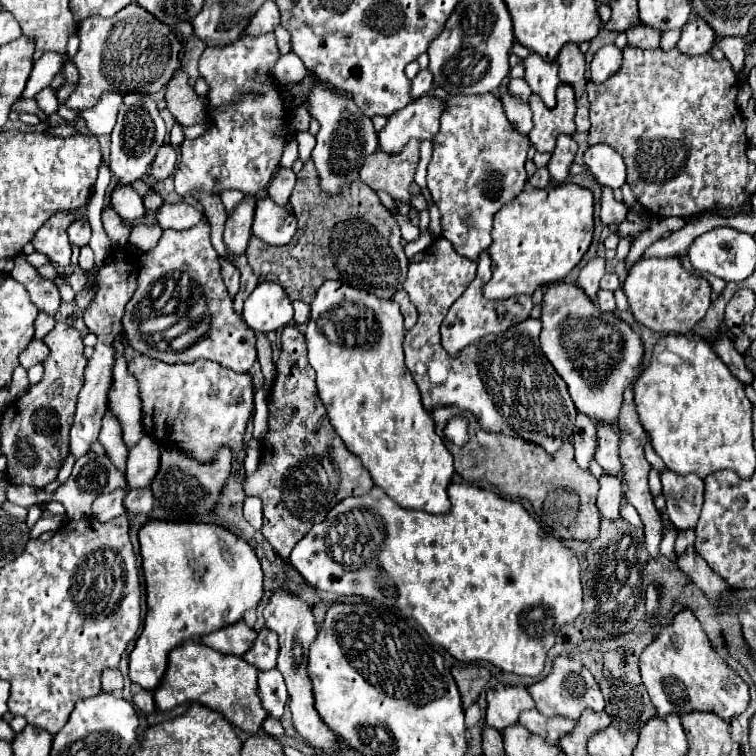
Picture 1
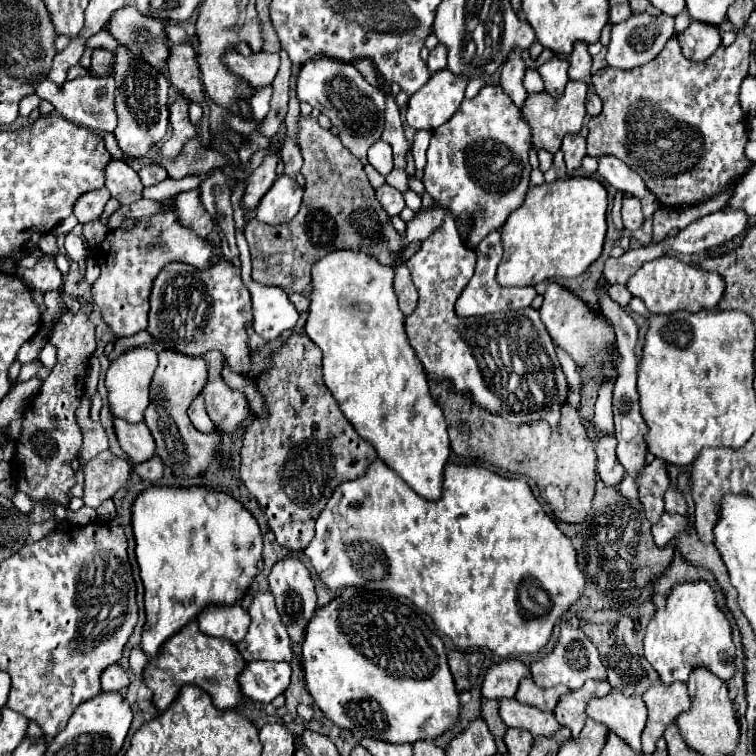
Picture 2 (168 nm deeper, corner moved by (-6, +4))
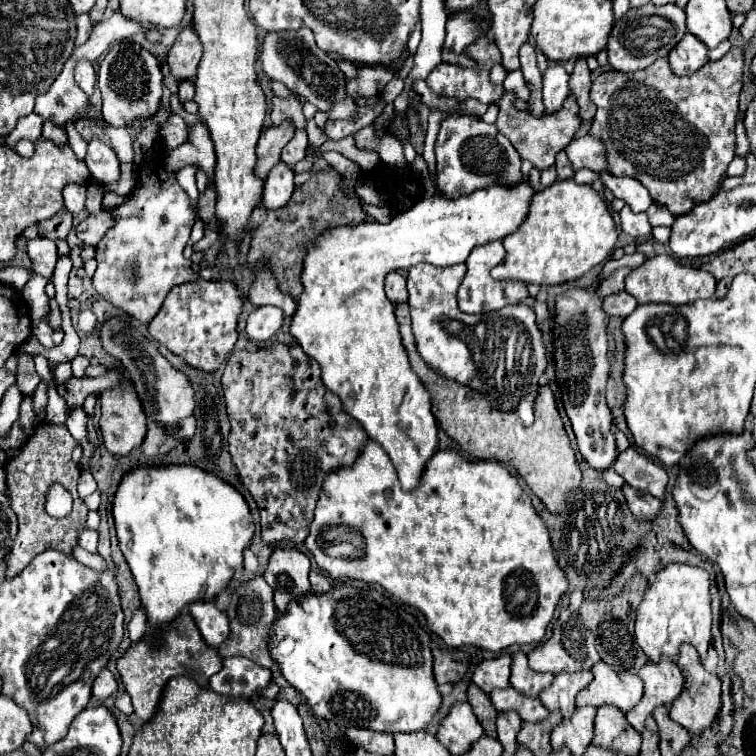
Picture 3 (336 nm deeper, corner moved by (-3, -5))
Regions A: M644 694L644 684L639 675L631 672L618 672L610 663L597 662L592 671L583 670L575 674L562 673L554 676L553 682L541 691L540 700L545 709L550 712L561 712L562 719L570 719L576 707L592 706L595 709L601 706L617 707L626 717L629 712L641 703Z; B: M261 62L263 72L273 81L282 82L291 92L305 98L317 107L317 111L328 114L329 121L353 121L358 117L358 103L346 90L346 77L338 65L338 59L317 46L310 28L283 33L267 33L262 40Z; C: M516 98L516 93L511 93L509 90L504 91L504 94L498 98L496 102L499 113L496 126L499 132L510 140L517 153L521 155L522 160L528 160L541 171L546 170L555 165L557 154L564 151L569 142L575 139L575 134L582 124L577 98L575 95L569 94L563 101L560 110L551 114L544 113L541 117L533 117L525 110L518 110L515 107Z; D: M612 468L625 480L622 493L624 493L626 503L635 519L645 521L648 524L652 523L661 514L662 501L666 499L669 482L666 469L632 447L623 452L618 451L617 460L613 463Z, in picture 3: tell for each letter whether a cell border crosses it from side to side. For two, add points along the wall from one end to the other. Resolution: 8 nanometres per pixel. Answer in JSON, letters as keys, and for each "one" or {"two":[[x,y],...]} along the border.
{"A":{"two":[[592,670],[593,679],[575,697],[576,706]]},"B":"one","C":"one","D":{"two":[[625,483],[635,489],[645,491],[661,501]]}}

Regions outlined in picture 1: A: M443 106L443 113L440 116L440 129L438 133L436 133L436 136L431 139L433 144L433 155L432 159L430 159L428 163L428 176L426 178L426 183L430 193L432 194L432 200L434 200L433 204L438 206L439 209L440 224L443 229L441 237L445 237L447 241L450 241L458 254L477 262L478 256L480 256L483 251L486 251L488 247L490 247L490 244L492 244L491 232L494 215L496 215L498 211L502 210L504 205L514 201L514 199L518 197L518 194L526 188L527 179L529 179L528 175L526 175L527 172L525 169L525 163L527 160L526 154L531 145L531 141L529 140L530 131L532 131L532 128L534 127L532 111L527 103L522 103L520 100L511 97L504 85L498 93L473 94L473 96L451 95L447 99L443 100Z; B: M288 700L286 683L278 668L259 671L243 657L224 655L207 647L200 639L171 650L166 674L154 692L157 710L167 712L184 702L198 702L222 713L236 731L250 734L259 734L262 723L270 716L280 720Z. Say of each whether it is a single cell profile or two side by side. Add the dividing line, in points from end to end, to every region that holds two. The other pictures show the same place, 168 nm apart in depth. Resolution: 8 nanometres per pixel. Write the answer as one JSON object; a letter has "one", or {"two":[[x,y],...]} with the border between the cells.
{"A":{"two":[[498,93],[503,105],[503,111],[509,122],[523,136],[528,137]]},"B":{"two":[[259,671],[257,673],[257,692],[261,705],[271,715]]}}

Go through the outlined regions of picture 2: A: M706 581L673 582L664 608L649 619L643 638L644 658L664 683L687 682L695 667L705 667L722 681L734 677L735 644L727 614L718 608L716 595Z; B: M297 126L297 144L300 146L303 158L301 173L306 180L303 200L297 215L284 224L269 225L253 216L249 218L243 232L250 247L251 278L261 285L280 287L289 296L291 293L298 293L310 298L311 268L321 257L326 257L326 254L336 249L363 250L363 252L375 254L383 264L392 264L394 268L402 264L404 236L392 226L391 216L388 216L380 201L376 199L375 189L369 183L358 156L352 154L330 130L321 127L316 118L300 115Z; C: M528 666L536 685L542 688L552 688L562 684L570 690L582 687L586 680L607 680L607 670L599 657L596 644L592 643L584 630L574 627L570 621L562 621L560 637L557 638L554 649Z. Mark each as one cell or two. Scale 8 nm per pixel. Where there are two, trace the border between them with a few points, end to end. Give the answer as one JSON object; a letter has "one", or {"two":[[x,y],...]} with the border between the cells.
{"A":"one","B":"one","C":"one"}

